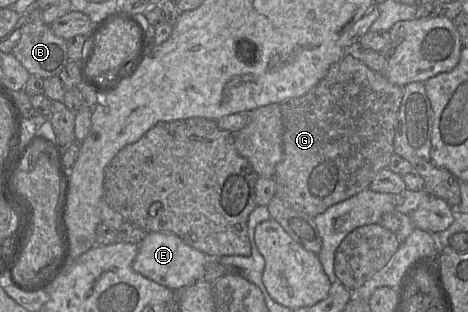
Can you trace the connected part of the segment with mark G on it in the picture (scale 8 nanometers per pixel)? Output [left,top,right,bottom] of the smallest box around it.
[274,51,403,217]

